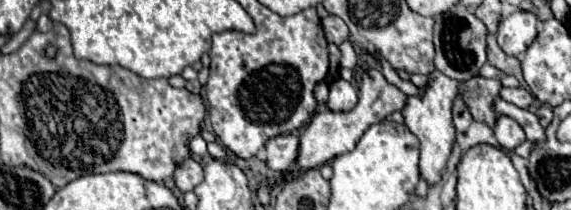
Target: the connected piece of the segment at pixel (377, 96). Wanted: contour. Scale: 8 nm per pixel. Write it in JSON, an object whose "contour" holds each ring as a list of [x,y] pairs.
{"contour":[[[367,69],[363,73],[361,85],[359,85],[359,103],[351,109],[351,111],[343,111],[343,113],[335,113],[335,111],[321,111],[317,113],[311,123],[303,129],[303,137],[301,139],[301,147],[299,147],[299,157],[293,165],[293,171],[299,169],[313,169],[313,167],[321,167],[325,161],[335,159],[337,155],[349,153],[351,149],[355,149],[359,137],[373,125],[379,123],[383,119],[387,119],[391,113],[395,111],[403,111],[407,101],[407,95],[397,89],[395,85],[391,85],[383,73],[379,69]]]}

